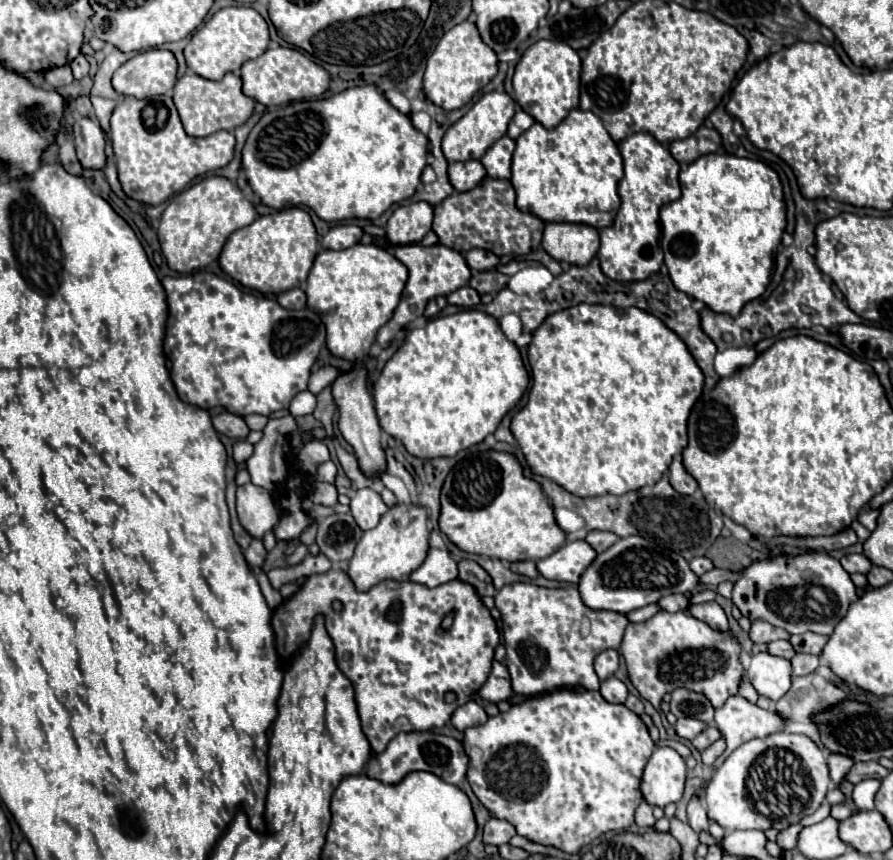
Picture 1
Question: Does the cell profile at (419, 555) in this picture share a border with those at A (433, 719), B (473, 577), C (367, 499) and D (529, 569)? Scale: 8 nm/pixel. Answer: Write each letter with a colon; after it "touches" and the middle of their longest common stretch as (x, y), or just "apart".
A: touches (373, 585)
B: apart
C: touches (377, 523)
D: apart

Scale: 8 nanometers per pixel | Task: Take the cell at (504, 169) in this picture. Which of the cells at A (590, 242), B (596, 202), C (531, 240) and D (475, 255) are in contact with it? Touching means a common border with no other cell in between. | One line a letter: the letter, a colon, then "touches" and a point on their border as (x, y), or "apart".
A: apart
B: touches (511, 160)
C: touches (497, 179)
D: apart

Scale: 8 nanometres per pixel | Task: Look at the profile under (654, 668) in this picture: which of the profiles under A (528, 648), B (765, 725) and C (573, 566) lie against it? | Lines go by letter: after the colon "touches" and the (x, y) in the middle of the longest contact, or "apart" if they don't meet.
A: touches (623, 636)
B: touches (725, 701)
C: apart

